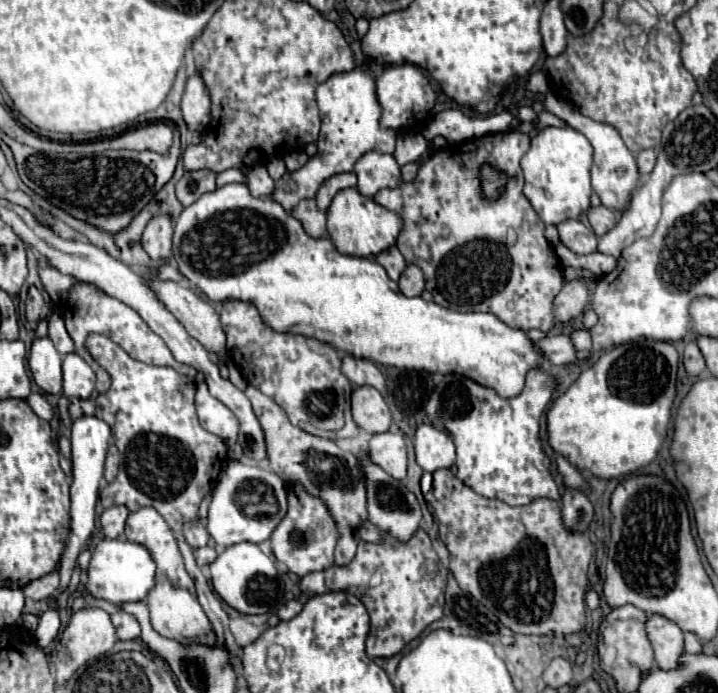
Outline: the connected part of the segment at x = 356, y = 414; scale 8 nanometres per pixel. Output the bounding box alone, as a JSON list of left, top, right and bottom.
[351,387,391,435]

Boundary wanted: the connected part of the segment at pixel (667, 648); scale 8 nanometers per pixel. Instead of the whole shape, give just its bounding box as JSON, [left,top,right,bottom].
[645,615,685,669]

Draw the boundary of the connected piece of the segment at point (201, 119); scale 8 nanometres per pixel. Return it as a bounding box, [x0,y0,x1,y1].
[181,71,211,131]

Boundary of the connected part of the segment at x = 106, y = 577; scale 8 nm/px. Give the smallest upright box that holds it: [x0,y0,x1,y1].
[87,539,155,605]

